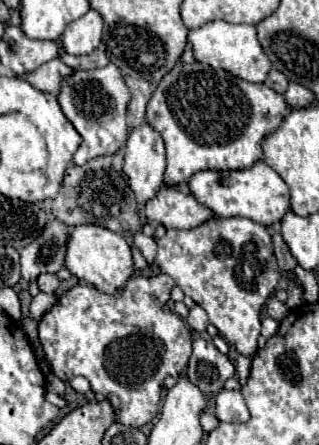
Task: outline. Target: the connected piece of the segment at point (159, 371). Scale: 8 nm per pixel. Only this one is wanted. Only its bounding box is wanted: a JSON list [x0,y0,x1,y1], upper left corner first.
[39,274,191,428]

